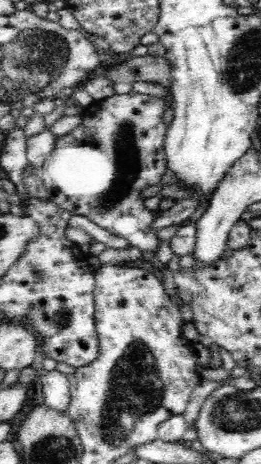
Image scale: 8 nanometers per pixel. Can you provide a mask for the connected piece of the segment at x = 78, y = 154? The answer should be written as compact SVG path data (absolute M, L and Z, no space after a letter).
M131 91L128 94L115 94L103 102L95 102L83 109L82 123L66 136L58 137L54 150L41 166L42 181L48 190L49 201L62 210L72 214L87 216L94 224L108 230L116 236L126 238L131 246L138 247L160 269L162 265L155 259L159 238L152 229L155 212L144 206L147 198L142 191L158 185L164 176L164 140L167 125L164 124L164 112L169 102L150 94Z

